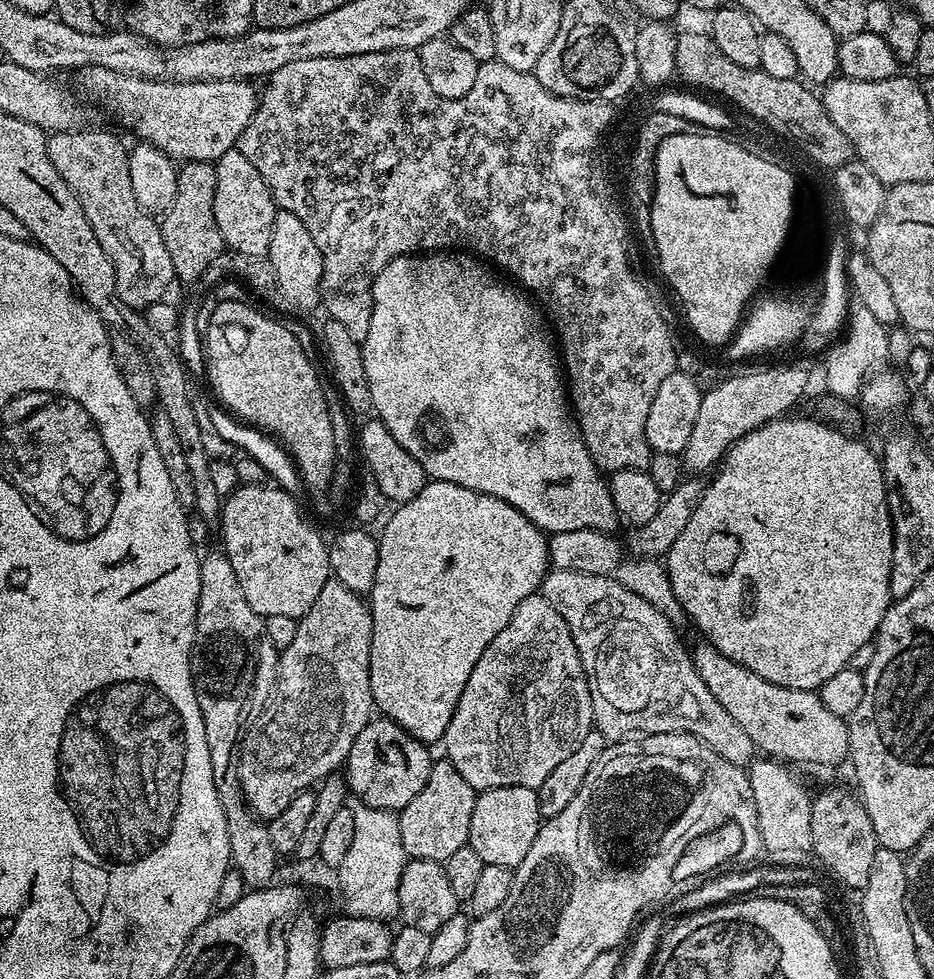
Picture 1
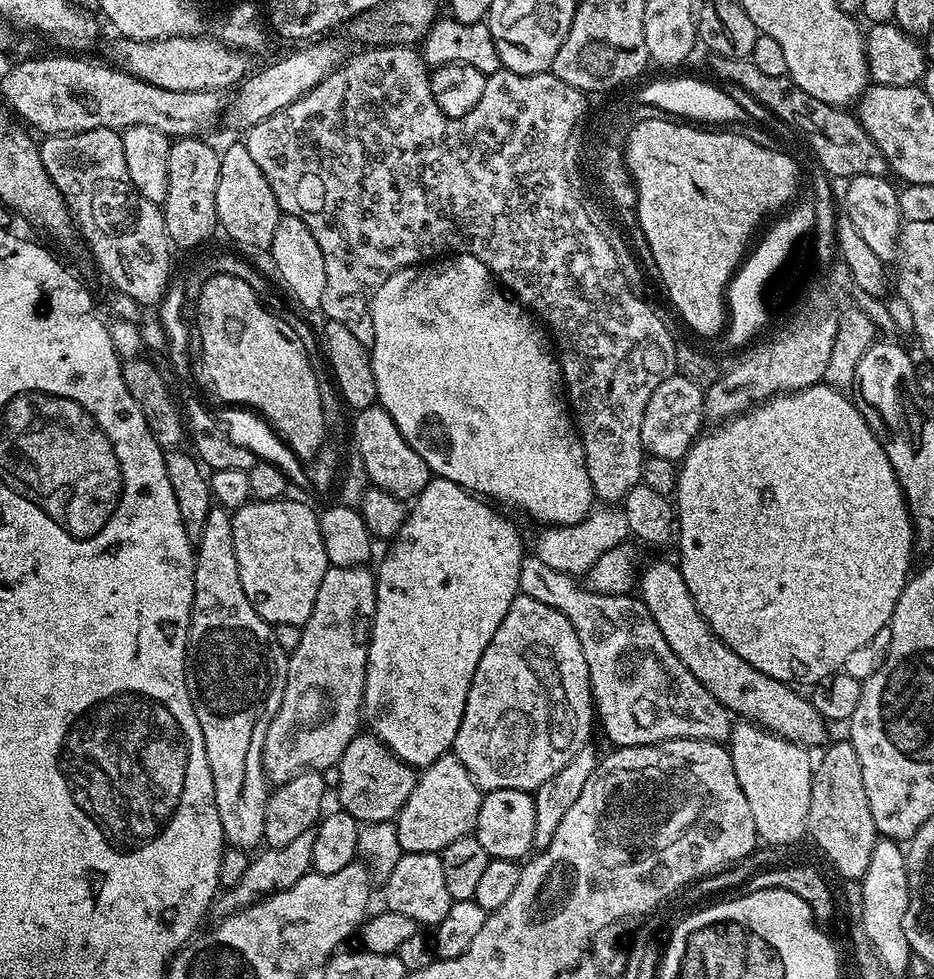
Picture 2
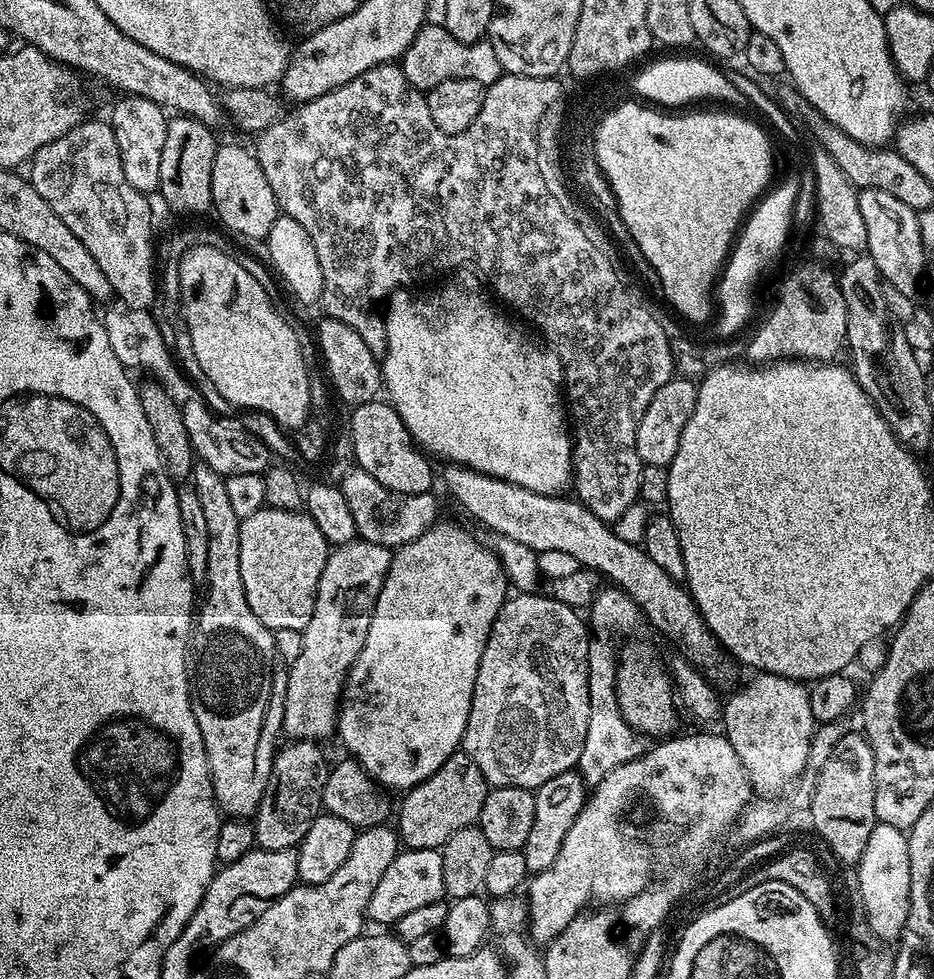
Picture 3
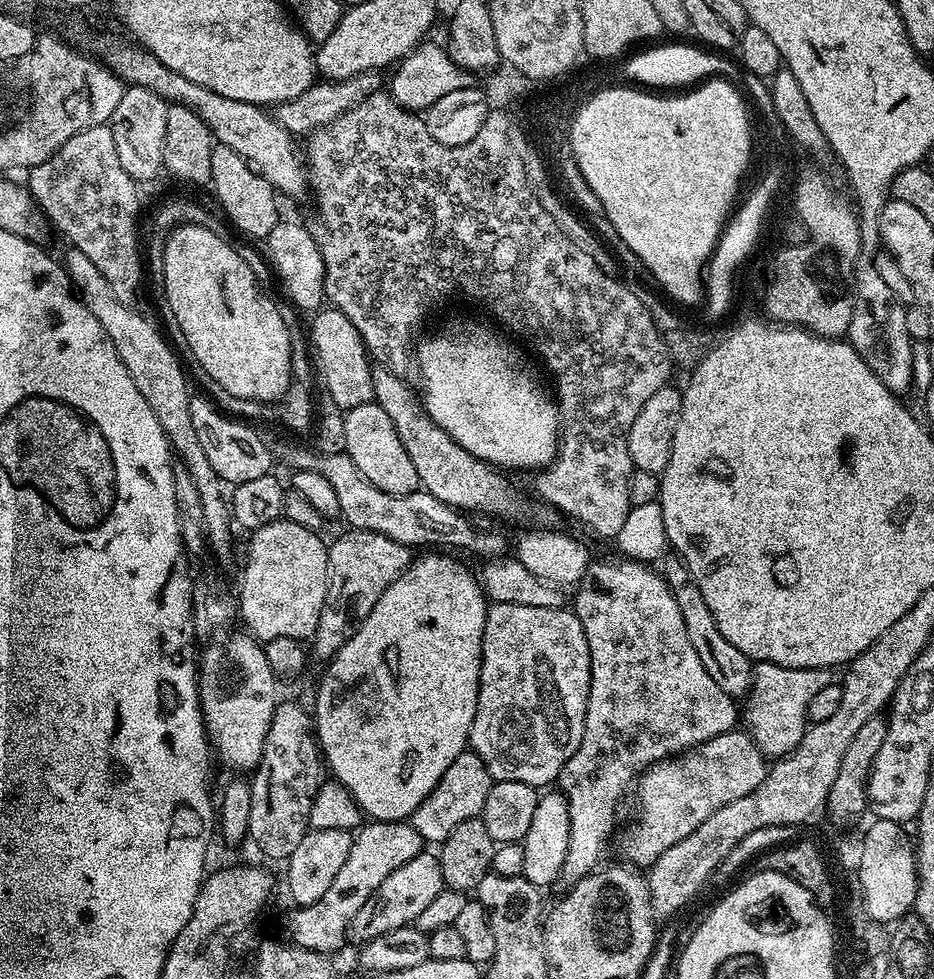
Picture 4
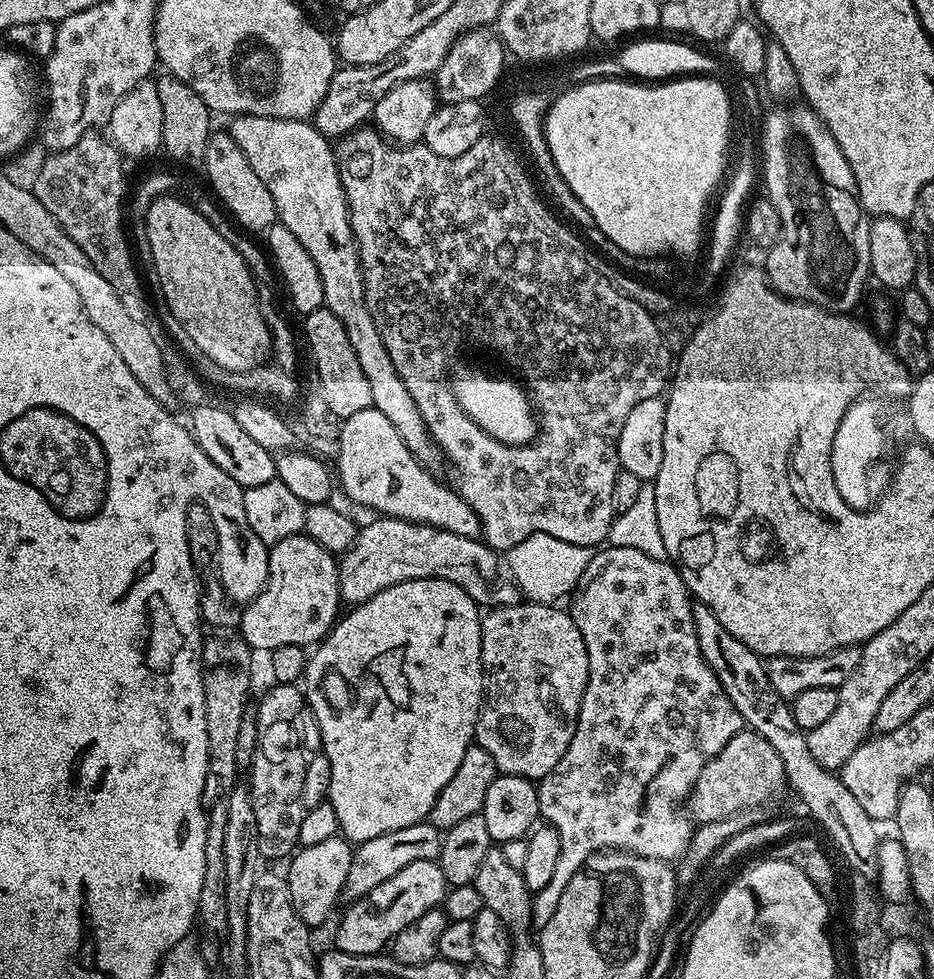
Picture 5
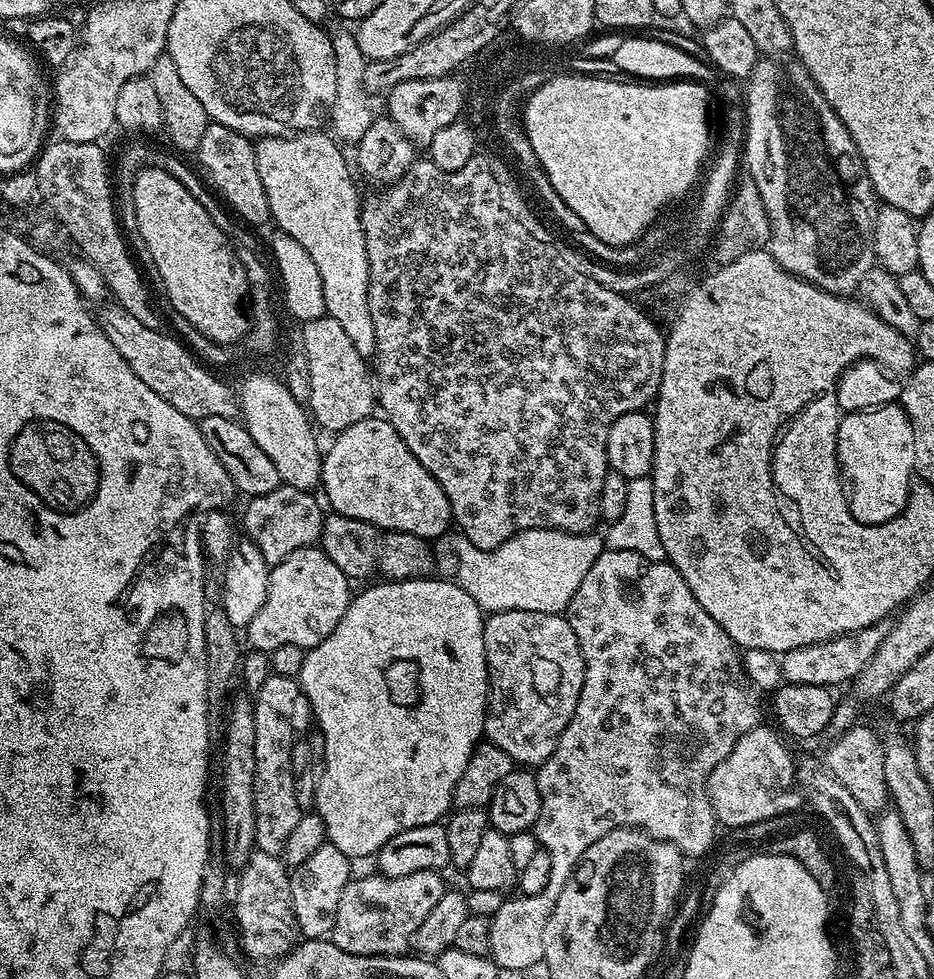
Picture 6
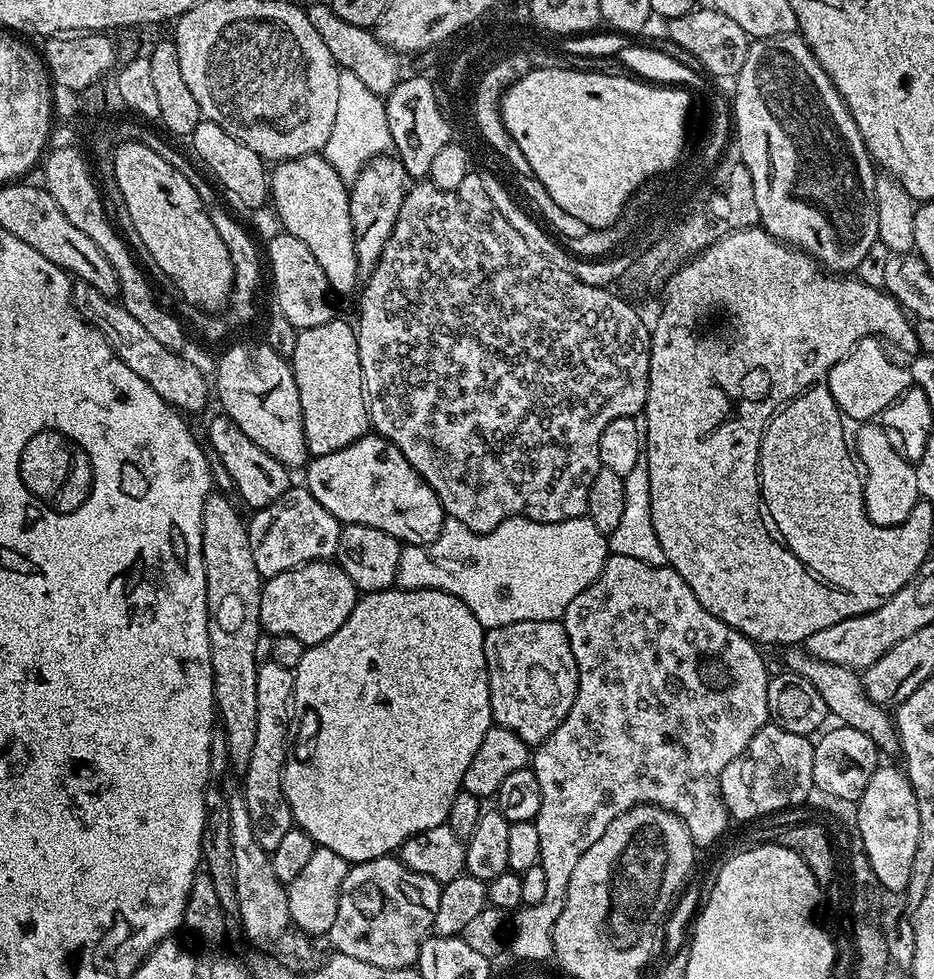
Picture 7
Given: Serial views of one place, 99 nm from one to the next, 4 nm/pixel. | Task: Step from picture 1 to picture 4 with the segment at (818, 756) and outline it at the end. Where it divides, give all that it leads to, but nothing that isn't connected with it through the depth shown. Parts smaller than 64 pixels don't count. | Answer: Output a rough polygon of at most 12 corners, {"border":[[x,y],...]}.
{"border":[[372,370],[423,491],[465,514],[524,520],[501,471],[428,417],[409,381]]}

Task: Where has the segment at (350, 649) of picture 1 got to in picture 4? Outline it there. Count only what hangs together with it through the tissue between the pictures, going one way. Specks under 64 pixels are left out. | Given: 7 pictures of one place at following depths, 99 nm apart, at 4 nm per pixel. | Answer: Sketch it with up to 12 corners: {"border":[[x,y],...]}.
{"border":[[386,534],[328,544],[310,648],[327,662],[414,559]]}

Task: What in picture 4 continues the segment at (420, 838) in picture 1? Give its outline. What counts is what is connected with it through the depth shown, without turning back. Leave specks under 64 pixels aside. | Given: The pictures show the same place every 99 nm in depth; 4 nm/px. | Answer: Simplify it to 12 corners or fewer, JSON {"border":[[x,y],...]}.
{"border":[[466,750],[450,762],[410,823],[439,846],[483,813],[493,783]]}

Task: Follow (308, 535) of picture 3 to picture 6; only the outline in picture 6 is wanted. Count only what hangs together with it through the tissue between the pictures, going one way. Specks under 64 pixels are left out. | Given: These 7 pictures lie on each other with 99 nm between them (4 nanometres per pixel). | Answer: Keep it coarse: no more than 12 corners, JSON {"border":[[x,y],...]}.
{"border":[[318,546],[270,569],[248,644],[318,646],[350,599]]}

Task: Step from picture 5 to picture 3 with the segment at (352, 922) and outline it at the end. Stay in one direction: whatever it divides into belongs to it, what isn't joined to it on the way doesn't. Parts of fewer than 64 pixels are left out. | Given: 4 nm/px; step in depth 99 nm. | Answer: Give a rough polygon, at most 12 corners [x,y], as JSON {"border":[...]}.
{"border":[[438,848],[396,853],[366,913],[392,926],[446,893]]}

